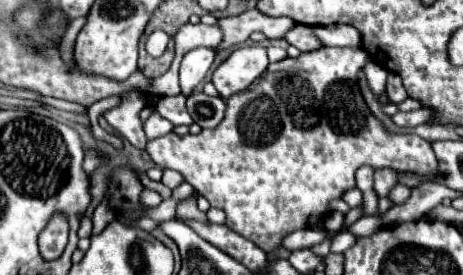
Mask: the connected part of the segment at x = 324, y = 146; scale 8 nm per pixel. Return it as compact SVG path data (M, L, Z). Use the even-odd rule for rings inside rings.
M322 47L318 51L312 51L312 53L302 53L298 59L282 59L278 63L270 63L266 73L260 75L260 79L256 79L246 91L240 91L238 95L232 95L230 99L226 99L226 115L222 119L222 123L214 129L214 135L210 135L210 141L148 141L146 145L146 153L152 157L152 161L162 167L162 169L174 169L178 171L186 183L190 183L200 195L204 195L212 207L218 207L226 213L226 225L240 233L242 237L254 241L262 251L266 253L272 253L274 249L278 249L282 245L282 239L292 233L292 231L298 231L298 229L312 229L312 227L318 227L330 213L330 203L336 201L336 199L342 199L342 195L348 191L348 189L354 189L356 187L356 171L362 167L362 165L370 165L372 169L394 169L398 173L416 173L416 175L422 175L422 177L438 177L438 161L434 157L434 151L430 147L428 141L424 141L422 137L418 135L412 135L412 133L392 133L384 127L382 121L378 121L368 105L364 103L362 99L362 91L360 91L360 85L358 85L358 73L362 71L362 67L370 61L370 55L366 53L366 49L352 49L352 47Z

